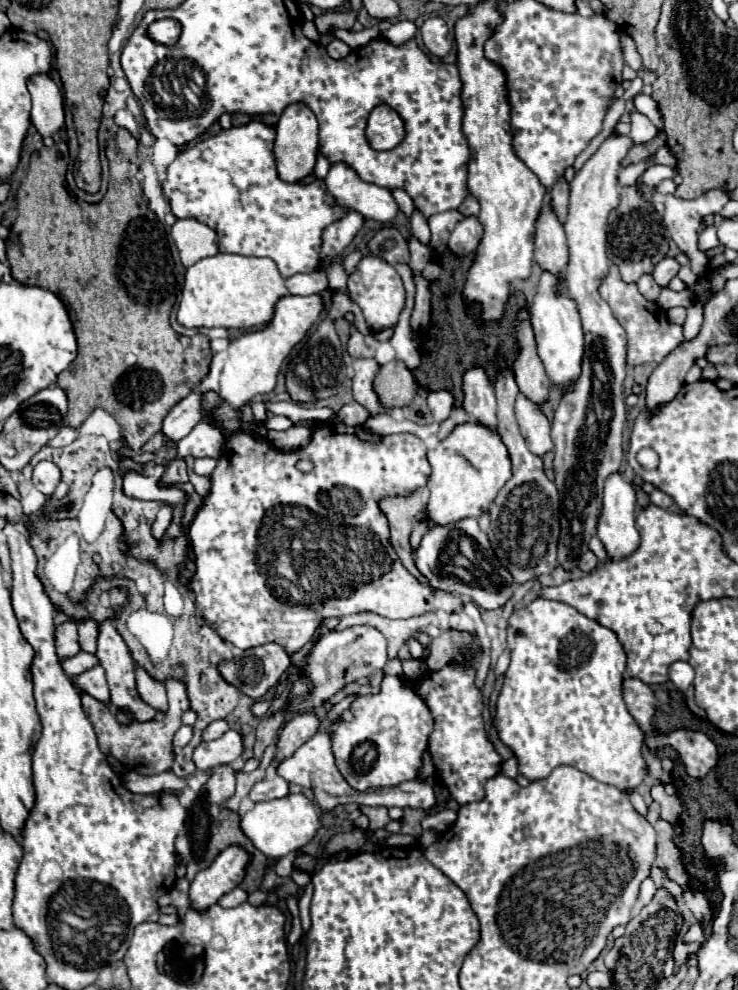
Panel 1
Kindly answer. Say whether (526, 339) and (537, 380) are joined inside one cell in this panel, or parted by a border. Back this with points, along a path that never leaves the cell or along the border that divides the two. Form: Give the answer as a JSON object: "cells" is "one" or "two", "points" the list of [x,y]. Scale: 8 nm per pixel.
{"cells":"one","points":[[525,363]]}

